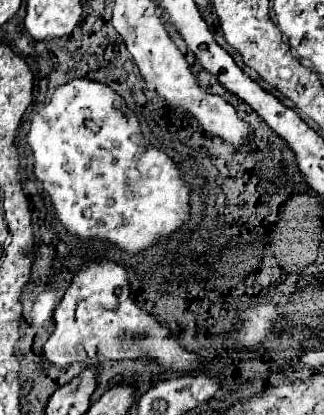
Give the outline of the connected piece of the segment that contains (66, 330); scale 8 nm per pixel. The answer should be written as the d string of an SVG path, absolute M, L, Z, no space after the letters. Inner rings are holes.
M113 260L87 262L81 268L77 268L59 308L55 310L55 332L45 344L47 360L57 364L69 364L79 362L81 354L85 354L87 358L103 356L103 361L149 356L157 358L161 364L171 366L175 370L197 366L201 362L199 356L189 354L177 340L169 338L167 328L157 324L155 318L151 318L151 314L143 312L131 300L127 270ZM125 332L145 334L145 338L123 342L121 336Z

